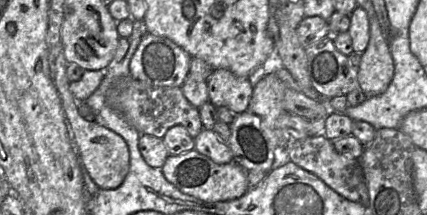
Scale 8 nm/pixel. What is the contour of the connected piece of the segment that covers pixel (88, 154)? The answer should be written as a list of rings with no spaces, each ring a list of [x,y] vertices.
[[[62,52],[54,63],[54,83],[64,108],[68,127],[71,130],[79,159],[100,189],[115,189],[124,182],[130,171],[130,152],[128,145],[113,130],[96,123],[94,120],[86,119],[81,115],[78,108],[78,100],[75,99],[70,91],[71,82],[69,82],[66,74],[67,65],[68,61]]]

